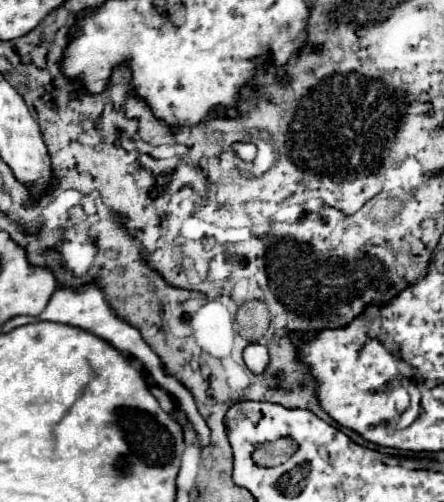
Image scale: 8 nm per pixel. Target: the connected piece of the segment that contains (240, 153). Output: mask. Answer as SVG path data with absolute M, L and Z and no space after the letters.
M234 142L232 144L234 152L238 158L242 158L244 162L250 162L256 158L256 146L254 144L244 144L244 142Z

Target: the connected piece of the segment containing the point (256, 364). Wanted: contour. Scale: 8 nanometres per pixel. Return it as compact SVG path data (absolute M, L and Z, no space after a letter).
M250 344L244 350L244 362L252 372L264 372L268 366L268 350L262 344Z

